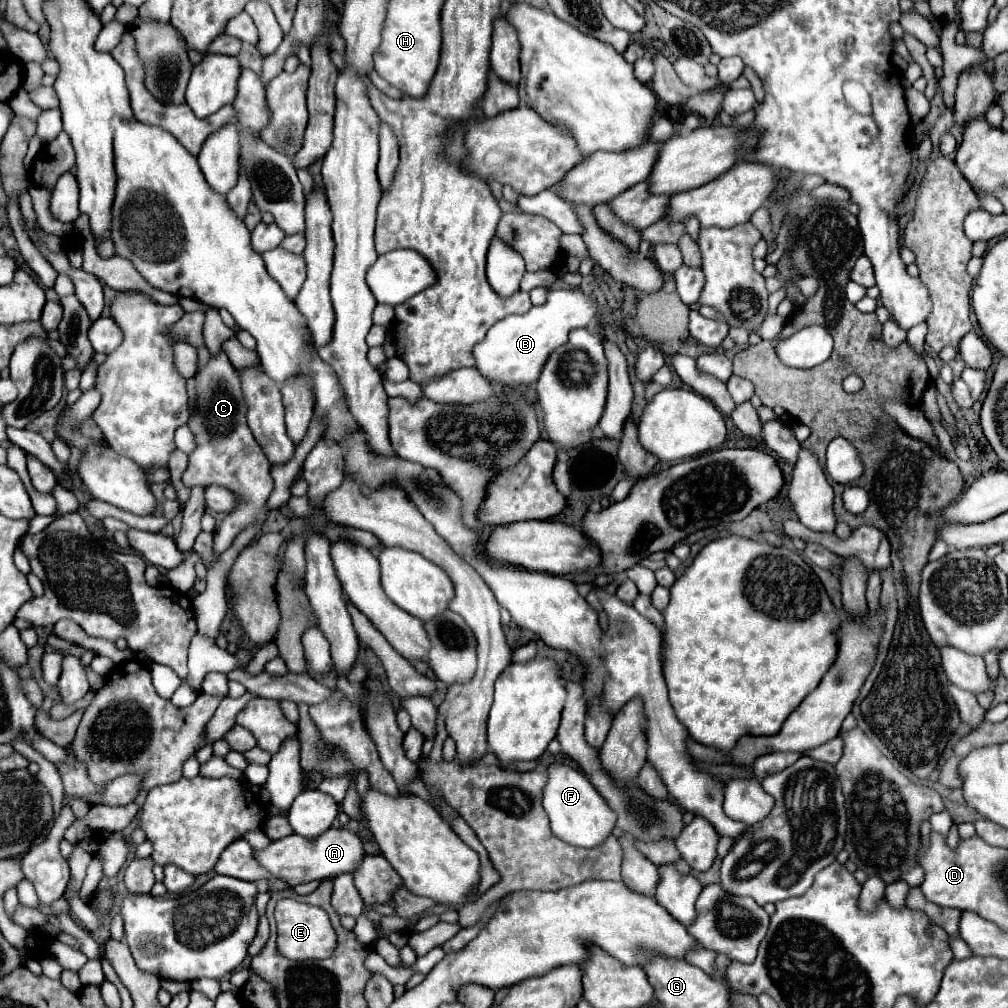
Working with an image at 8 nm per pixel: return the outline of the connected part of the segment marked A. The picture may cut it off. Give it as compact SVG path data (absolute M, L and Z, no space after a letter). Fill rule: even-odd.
M330 828L316 838L316 842L304 840L298 834L284 836L280 840L272 840L264 850L254 850L254 858L262 868L266 868L276 878L284 880L290 886L312 882L312 880L326 880L336 878L346 872L354 872L358 862L364 858L360 838L346 830L346 828Z

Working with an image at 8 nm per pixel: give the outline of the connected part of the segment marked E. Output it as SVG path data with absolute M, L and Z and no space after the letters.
M282 899L275 907L277 924L277 950L290 960L310 960L310 958L328 958L336 948L336 932L326 916L324 908L302 904L301 902Z

